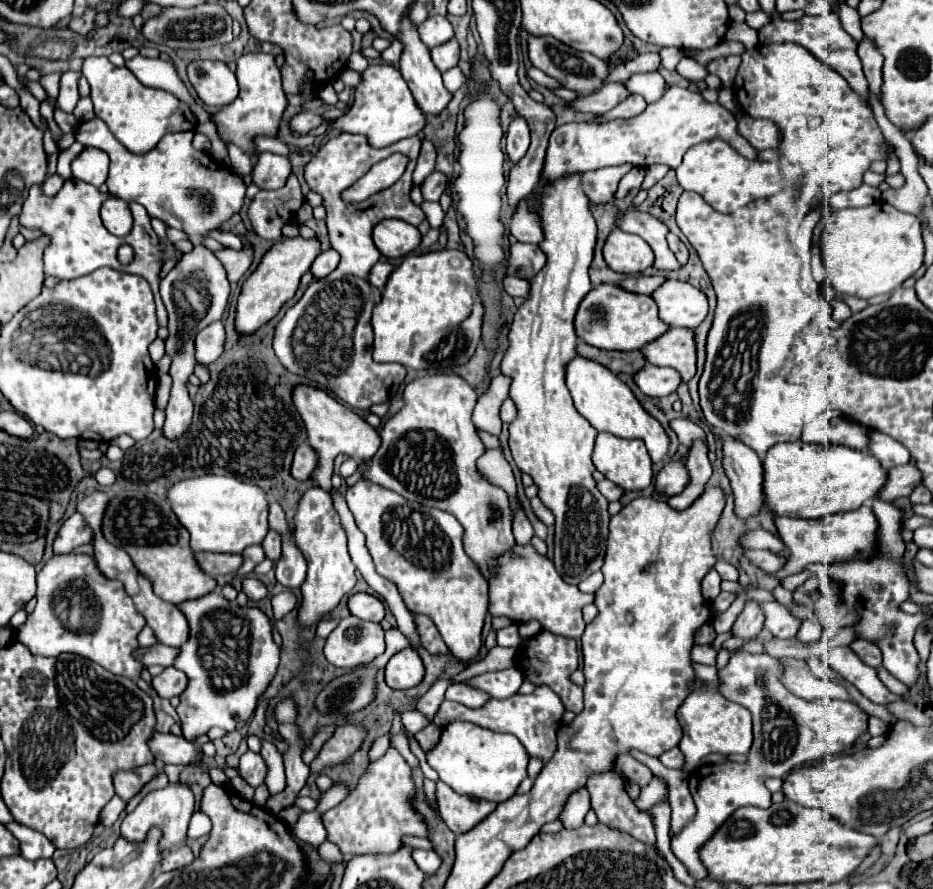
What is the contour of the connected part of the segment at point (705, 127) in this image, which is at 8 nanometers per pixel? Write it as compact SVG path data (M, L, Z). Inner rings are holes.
M669 87L657 103L647 105L647 109L641 115L629 121L617 119L601 125L567 123L557 127L549 139L539 185L549 185L557 179L563 179L565 175L575 175L621 163L631 163L637 167L665 163L671 169L677 169L689 147L711 139L723 139L739 155L747 159L757 159L757 151L747 143L747 139L743 139L737 133L737 121L733 113L723 109L719 103L707 103L699 91Z

